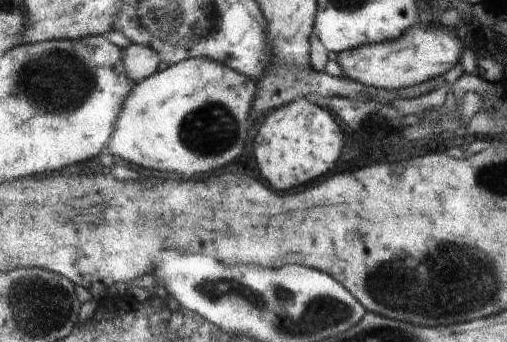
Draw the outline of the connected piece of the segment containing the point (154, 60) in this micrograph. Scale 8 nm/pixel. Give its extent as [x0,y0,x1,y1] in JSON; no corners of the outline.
[123,43,160,83]

